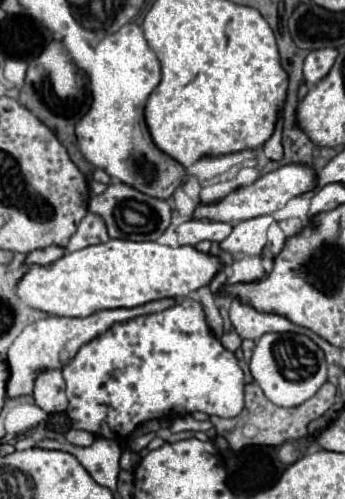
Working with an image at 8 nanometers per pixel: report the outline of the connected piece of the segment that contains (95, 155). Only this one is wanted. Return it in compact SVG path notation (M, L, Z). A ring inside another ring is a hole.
M130 22L116 34L106 36L96 48L96 60L90 72L92 106L76 124L76 136L80 152L92 166L146 196L168 200L174 190L182 186L186 168L154 144L146 126L144 108L158 82L160 62L150 50L138 24Z

